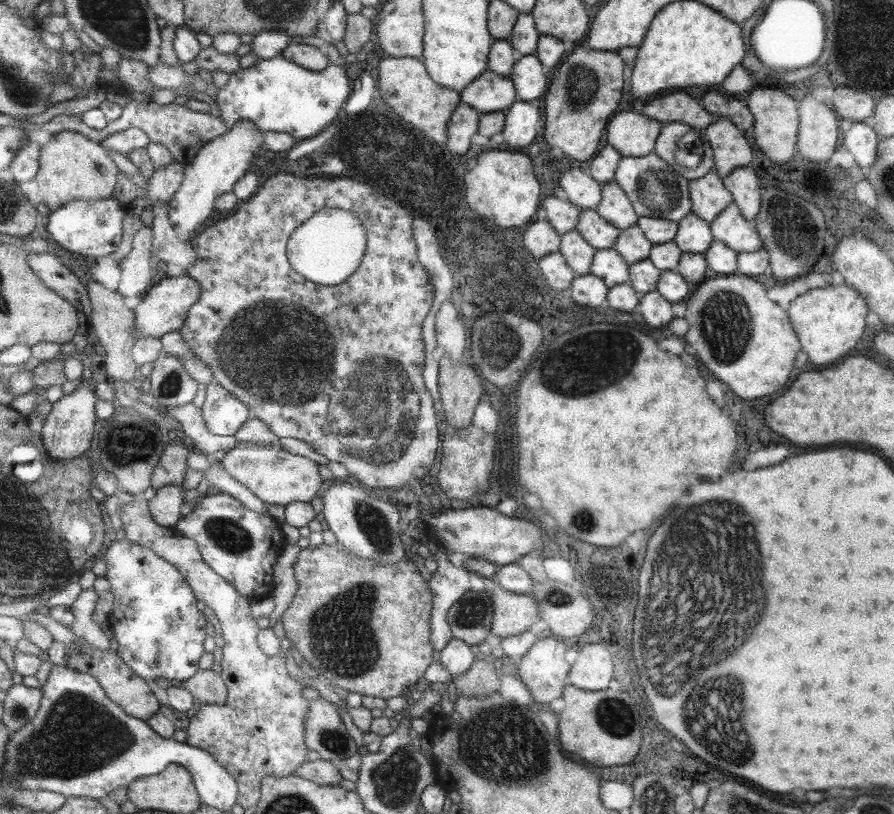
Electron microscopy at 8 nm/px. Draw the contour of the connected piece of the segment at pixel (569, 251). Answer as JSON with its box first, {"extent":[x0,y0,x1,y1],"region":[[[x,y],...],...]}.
{"extent":[558,228,596,275],"region":[[[573,228],[560,236],[558,253],[576,275],[590,273],[590,264],[596,248],[589,246]]]}

